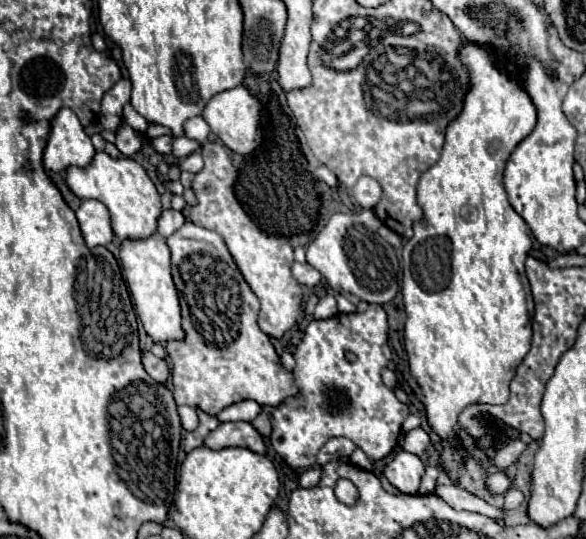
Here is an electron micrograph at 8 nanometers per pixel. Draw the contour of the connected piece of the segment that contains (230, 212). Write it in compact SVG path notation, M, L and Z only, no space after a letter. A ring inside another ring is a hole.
M206 141L202 143L200 153L204 159L204 167L194 175L192 181L192 191L196 193L198 205L188 207L186 215L192 223L216 231L224 239L240 273L260 301L258 327L266 335L278 339L296 323L302 305L302 289L298 281L294 281L290 271L294 263L292 247L284 237L270 237L262 233L258 225L254 225L254 221L244 213L242 205L234 195L234 181L238 177L238 171L232 165L230 155L226 153L226 147L222 143Z

